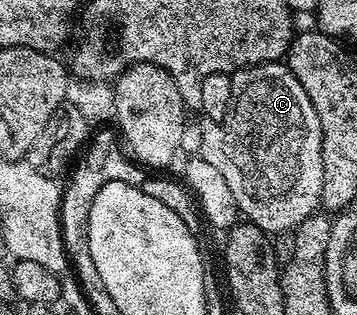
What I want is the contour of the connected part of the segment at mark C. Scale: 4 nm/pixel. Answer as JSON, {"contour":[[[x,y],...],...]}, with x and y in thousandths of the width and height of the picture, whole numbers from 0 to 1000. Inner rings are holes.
{"contour":[[[745,194],[737,206],[700,206],[692,219],[661,222],[650,235],[647,254],[653,260],[641,270],[641,349],[633,352],[630,375],[611,397],[577,394],[571,400],[560,495],[571,498],[580,517],[591,517],[591,530],[602,530],[602,543],[613,543],[613,556],[625,556],[636,594],[647,594],[647,619],[658,619],[658,644],[667,667],[683,686],[689,676],[697,686],[689,692],[706,711],[723,714],[745,746],[773,746],[829,730],[832,714],[849,708],[849,695],[860,695],[874,676],[891,673],[899,648],[899,610],[905,606],[905,467],[899,463],[894,365],[882,365],[882,340],[871,327],[871,314],[860,314],[860,289],[849,289],[838,251],[826,251],[826,238],[810,229],[807,203]]]}

